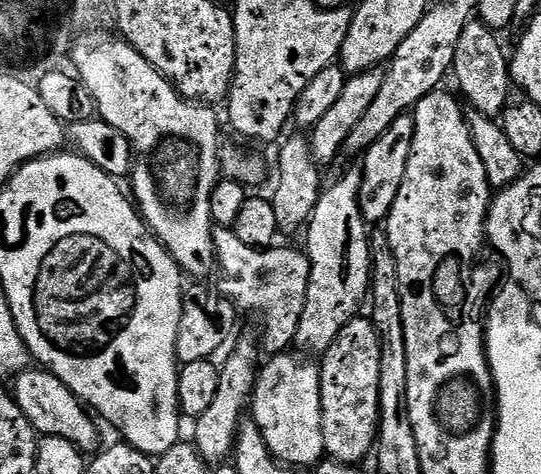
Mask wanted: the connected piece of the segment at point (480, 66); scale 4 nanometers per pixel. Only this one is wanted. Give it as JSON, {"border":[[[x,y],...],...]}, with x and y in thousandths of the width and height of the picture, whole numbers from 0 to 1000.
{"border":[[[872,38],[863,49],[860,63],[852,63],[852,80],[845,89],[837,169],[841,160],[843,173],[848,175],[847,200],[865,222],[871,217],[869,226],[876,234],[922,249],[946,209],[943,203],[945,194],[948,196],[948,171],[939,103],[935,110],[928,89],[915,76],[921,76],[917,61],[906,59],[884,38]]]}

